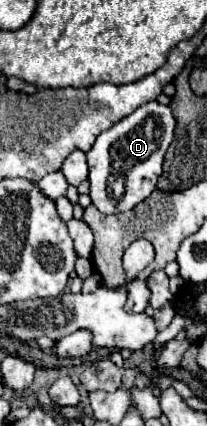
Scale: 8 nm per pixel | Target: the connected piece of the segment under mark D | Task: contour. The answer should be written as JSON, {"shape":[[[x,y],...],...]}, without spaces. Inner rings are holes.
{"shape":[[[149,101],[135,109],[129,117],[111,127],[111,135],[99,135],[93,147],[87,151],[89,163],[89,197],[93,205],[105,215],[119,215],[133,209],[157,185],[163,167],[163,155],[173,141],[175,117],[169,105]],[[123,183],[123,189],[115,185]]]}

